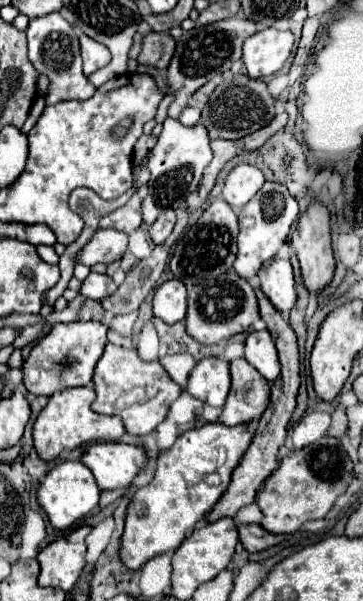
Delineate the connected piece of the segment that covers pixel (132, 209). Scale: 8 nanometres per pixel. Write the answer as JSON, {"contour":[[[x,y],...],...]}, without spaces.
{"contour":[[[134,194],[126,206],[110,212],[108,216],[104,216],[100,220],[100,226],[106,226],[106,228],[116,228],[116,230],[122,230],[126,234],[132,234],[136,228],[142,226],[142,214],[140,214],[140,206],[142,206],[142,200],[144,200],[144,194]]]}

